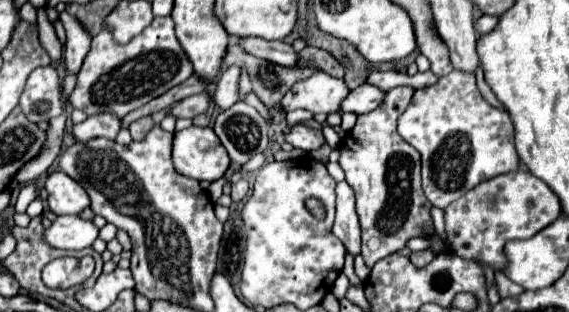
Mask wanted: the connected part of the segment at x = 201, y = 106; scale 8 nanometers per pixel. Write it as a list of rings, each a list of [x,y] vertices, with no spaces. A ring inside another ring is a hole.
[[[201,92],[201,94],[189,96],[189,98],[181,100],[179,104],[175,104],[171,108],[171,114],[177,116],[177,118],[195,118],[195,116],[207,112],[209,104],[211,104],[211,94],[209,92]]]

